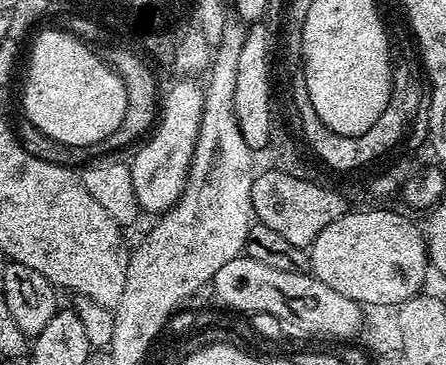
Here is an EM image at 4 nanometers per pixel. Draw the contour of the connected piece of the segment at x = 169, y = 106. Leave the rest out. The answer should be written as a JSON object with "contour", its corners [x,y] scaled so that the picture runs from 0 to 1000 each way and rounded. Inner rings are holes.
{"contour":[[[388,233],[372,266],[368,258],[365,285],[357,299],[357,329],[350,334],[339,373],[323,389],[327,397],[300,425],[298,441],[294,438],[294,490],[303,501],[307,559],[323,581],[327,573],[330,581],[343,584],[341,589],[365,586],[406,542],[406,526],[415,518],[415,496],[424,488],[424,452],[433,444],[433,416],[446,370],[457,293],[457,252],[433,233]]]}

